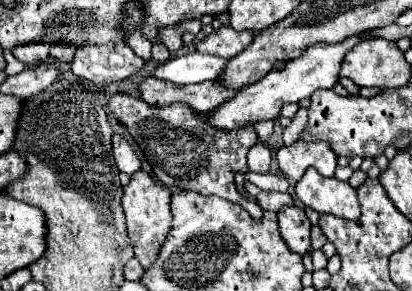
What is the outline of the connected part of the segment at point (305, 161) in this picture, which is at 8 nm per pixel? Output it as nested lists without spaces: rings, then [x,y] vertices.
[[[300,140],[300,142],[294,142],[292,146],[282,146],[276,152],[276,160],[282,174],[294,182],[298,182],[304,176],[306,168],[310,166],[328,178],[332,178],[336,170],[336,154],[324,142]]]

